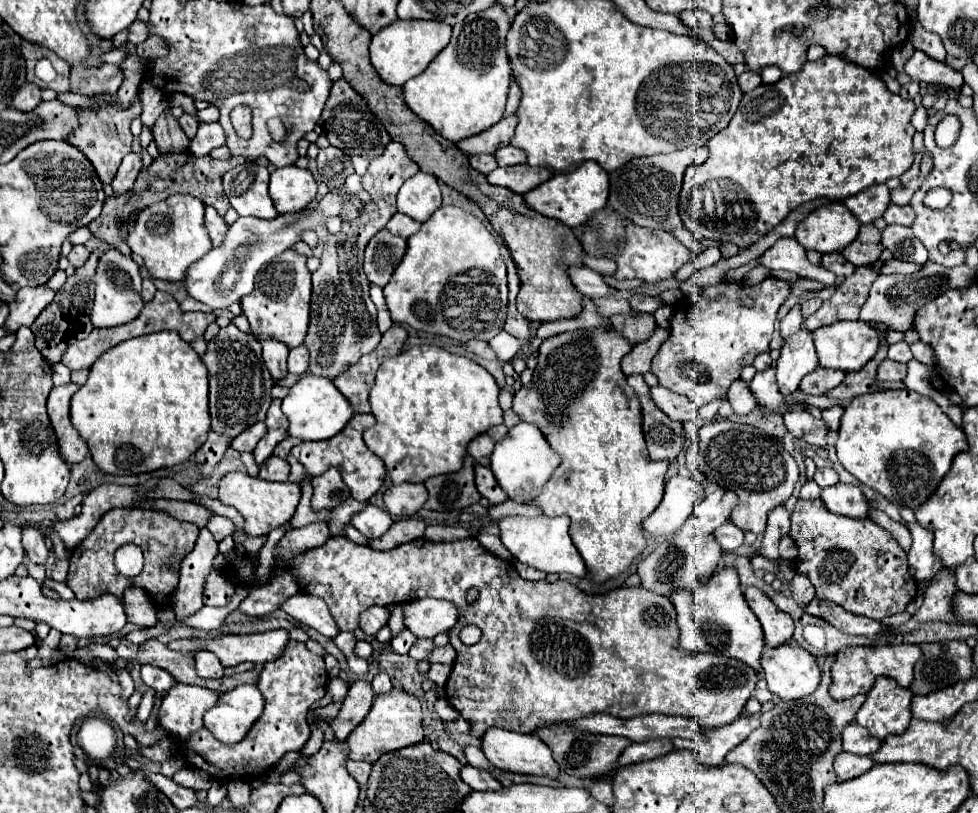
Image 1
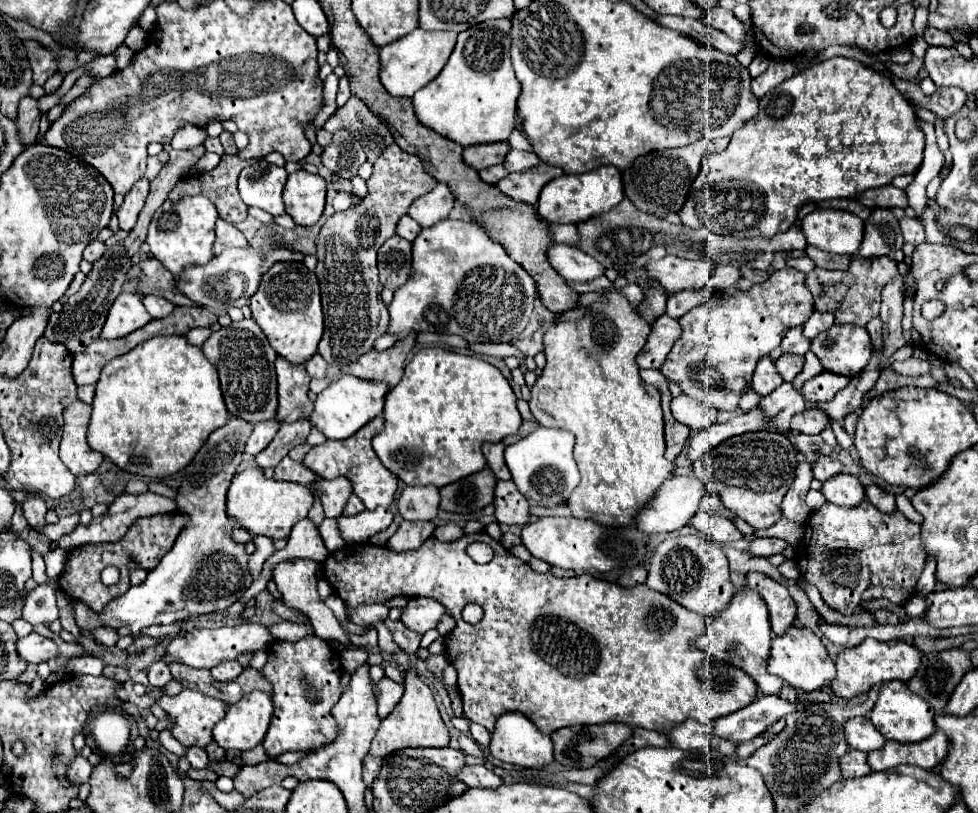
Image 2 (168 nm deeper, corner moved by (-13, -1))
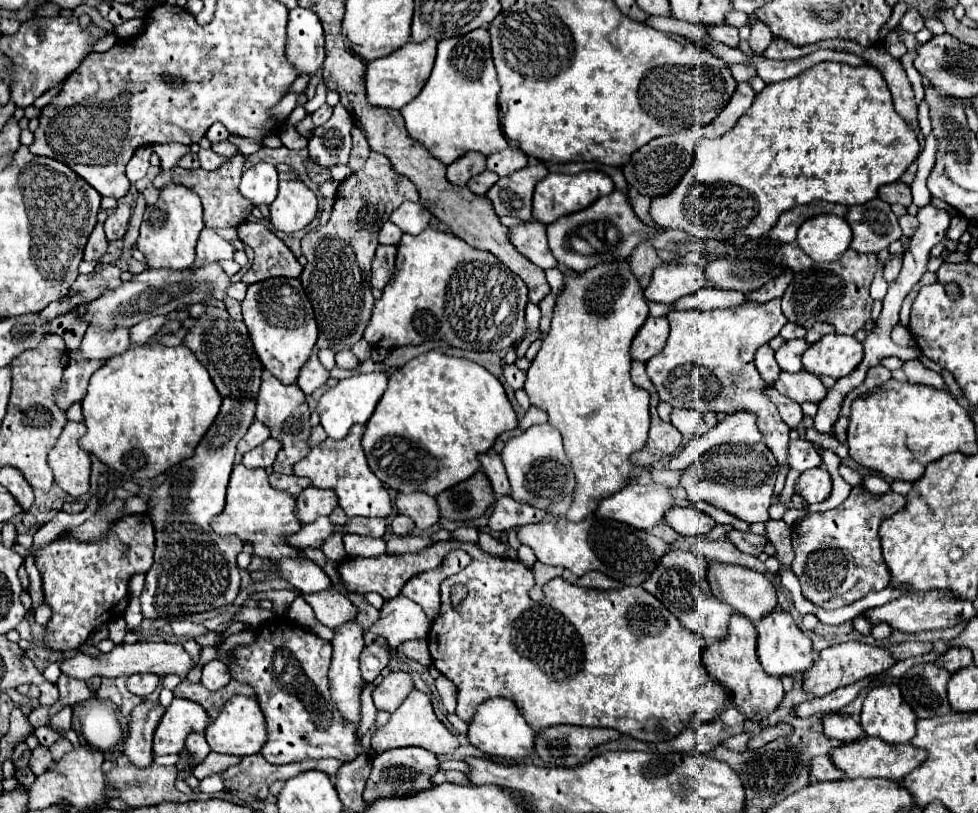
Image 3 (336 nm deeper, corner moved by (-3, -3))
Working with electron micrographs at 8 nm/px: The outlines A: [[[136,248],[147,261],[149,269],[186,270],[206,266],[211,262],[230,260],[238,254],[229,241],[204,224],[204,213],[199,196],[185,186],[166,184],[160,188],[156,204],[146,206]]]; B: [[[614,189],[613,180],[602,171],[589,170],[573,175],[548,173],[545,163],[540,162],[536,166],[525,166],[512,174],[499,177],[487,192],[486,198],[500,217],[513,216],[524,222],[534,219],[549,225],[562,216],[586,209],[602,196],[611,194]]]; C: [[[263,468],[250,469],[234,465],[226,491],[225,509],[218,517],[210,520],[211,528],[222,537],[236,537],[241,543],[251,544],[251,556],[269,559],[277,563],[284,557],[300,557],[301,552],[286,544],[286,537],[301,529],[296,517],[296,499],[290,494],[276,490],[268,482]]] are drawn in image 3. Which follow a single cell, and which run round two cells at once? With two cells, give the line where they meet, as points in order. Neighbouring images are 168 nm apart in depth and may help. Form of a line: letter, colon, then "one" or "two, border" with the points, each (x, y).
A: two, border (204, 226), (196, 239), (195, 257), (190, 266), (191, 268)
B: two, border (548, 173), (534, 186), (531, 201), (533, 218)
C: one

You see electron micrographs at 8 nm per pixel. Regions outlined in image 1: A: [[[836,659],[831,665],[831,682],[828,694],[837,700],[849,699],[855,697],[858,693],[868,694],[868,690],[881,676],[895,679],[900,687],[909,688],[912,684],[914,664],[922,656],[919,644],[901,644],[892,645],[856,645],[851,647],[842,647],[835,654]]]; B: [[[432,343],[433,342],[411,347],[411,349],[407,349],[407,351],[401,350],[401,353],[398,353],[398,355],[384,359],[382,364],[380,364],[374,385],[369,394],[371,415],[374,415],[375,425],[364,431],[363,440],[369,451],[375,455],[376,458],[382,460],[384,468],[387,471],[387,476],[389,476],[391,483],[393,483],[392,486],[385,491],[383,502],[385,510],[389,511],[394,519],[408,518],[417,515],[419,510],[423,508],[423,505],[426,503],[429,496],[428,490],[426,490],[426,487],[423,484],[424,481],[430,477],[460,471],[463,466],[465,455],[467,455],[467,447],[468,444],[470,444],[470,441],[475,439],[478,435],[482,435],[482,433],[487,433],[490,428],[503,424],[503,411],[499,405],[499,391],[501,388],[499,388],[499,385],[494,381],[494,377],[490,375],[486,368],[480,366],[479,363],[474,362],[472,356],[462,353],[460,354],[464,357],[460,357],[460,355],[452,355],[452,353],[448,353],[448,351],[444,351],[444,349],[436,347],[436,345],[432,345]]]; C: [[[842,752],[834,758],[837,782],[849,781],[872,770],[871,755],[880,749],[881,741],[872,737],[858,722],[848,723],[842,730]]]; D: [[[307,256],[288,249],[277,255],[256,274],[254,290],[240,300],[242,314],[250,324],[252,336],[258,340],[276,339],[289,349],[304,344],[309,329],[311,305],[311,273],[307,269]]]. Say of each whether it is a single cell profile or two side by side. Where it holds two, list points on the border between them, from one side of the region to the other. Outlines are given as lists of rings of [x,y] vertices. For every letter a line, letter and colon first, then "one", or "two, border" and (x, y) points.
A: one
B: two, border (393, 484), (401, 482), (420, 482), (422, 484)
C: two, border (843, 750), (857, 754), (870, 756)
D: one

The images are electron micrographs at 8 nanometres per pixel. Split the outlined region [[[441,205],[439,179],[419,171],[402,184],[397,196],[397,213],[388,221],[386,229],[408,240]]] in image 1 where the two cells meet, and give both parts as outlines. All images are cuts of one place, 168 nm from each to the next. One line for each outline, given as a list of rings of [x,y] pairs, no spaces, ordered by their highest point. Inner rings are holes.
[[[422,171],[404,182],[397,196],[397,212],[420,224],[430,219],[441,205],[439,179]]]
[[[400,212],[392,216],[392,219],[386,224],[386,229],[390,231],[390,233],[398,237],[403,237],[403,239],[406,240],[414,235],[416,231],[420,230],[420,227],[420,222],[416,222],[414,219]]]

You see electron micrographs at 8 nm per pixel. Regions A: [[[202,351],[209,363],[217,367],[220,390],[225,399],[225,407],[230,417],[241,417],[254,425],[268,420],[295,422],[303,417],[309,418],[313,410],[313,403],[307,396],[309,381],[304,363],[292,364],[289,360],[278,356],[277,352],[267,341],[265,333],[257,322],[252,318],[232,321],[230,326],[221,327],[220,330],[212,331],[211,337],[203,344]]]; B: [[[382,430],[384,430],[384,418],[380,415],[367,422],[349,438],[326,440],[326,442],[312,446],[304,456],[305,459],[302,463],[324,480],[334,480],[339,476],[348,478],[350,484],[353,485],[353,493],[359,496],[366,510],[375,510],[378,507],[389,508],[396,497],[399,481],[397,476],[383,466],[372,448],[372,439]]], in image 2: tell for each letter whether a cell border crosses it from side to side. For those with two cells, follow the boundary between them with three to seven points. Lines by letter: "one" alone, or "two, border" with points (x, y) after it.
A: two, border (277, 355), (273, 363), (278, 402), (276, 418)
B: one

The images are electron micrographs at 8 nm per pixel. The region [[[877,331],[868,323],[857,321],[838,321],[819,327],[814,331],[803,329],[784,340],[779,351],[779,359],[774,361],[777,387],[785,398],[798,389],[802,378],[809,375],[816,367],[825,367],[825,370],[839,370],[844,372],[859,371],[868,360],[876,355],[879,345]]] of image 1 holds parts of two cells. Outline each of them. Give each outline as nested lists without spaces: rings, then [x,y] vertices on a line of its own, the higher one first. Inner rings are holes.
[[[842,320],[811,332],[817,362],[820,367],[825,367],[825,370],[859,371],[865,363],[868,363],[868,360],[872,359],[873,355],[876,355],[881,345],[877,331],[868,323],[859,320],[847,320],[847,322]]]
[[[802,328],[795,335],[789,336],[784,340],[779,353],[779,359],[774,361],[774,366],[778,390],[785,398],[798,389],[802,378],[819,367],[812,332]]]

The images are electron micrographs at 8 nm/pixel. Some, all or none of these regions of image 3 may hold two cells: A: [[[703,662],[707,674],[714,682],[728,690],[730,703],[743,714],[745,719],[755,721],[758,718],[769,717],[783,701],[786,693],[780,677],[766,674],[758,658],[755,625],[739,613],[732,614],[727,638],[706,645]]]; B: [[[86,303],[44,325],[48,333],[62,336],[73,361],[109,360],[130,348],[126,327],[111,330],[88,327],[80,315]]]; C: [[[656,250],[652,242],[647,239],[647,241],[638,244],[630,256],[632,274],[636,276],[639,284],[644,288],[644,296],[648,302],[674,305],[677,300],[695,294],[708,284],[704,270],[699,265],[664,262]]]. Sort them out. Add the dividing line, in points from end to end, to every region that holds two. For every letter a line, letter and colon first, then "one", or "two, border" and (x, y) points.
A: one
B: two, border (88, 327), (80, 341), (72, 355)
C: two, border (665, 262), (652, 272), (646, 289)

